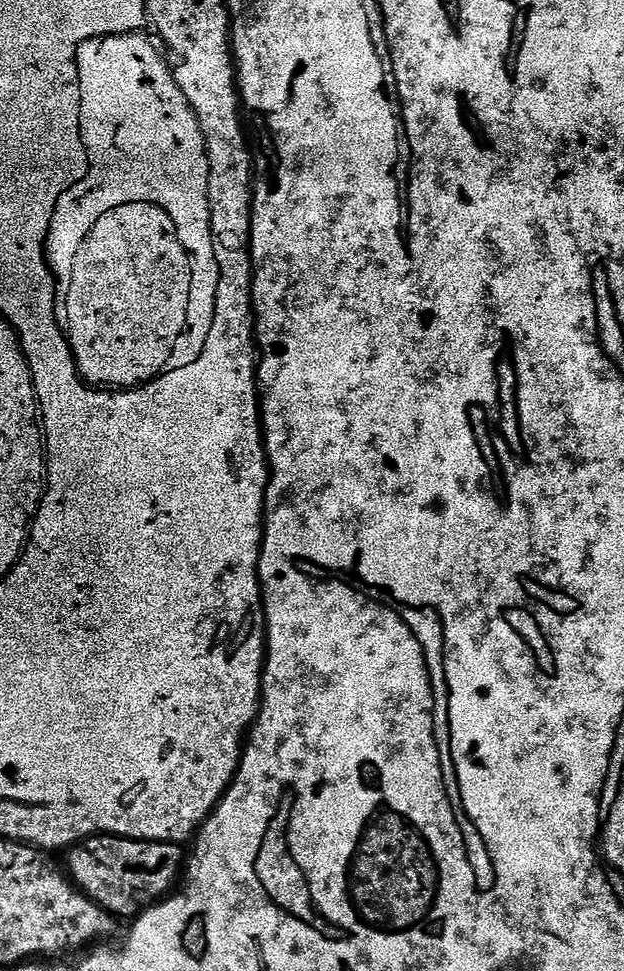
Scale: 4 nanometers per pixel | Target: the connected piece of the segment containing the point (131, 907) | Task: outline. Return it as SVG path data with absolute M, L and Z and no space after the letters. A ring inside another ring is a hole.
M103 834L90 836L67 849L66 875L83 896L111 912L113 917L135 918L144 909L160 903L177 887L186 864L185 857L180 857L180 848L176 842L123 840L121 836Z

